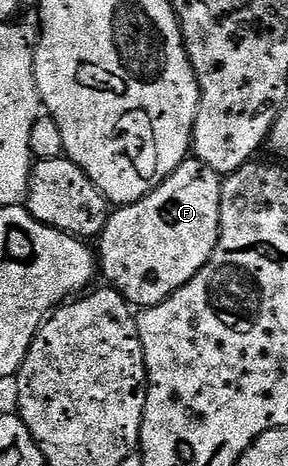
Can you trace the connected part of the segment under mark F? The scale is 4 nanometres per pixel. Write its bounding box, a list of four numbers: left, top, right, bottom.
[96,158,223,310]

